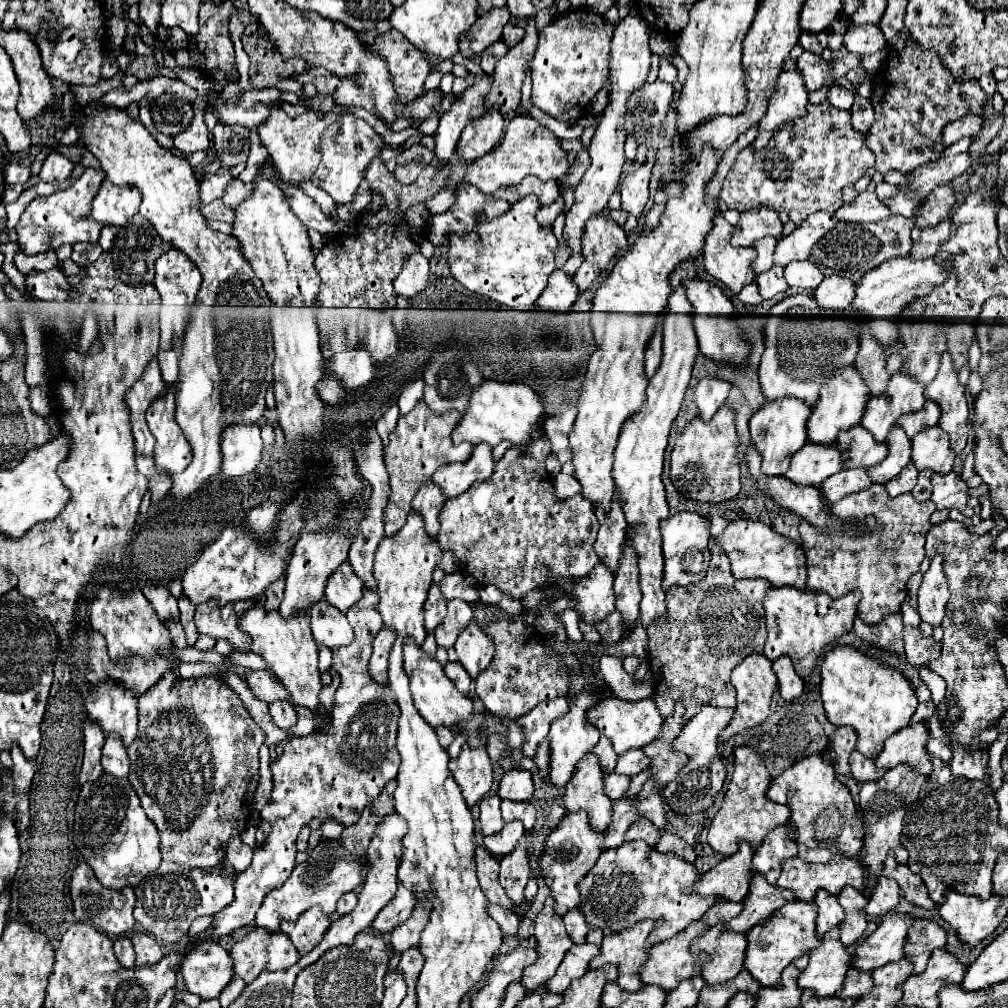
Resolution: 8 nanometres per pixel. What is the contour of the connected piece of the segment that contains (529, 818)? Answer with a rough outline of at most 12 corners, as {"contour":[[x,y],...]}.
{"contour":[[501,802],[503,820],[521,820],[525,830],[535,826],[531,802]]}

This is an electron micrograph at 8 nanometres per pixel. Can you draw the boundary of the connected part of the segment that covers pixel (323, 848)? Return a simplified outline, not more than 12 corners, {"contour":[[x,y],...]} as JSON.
{"contour":[[389,782],[345,838],[319,840],[273,888],[255,924],[331,914],[363,882],[367,846],[395,812]]}

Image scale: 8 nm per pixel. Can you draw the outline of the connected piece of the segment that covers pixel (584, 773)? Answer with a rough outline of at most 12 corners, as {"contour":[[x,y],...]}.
{"contour":[[587,752],[563,794],[567,810],[585,810],[607,830],[613,802],[605,772]]}

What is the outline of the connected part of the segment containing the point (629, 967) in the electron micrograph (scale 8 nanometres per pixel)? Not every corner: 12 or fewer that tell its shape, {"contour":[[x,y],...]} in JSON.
{"contour":[[659,920],[607,932],[589,968],[617,964],[617,984],[643,988],[639,970],[649,958],[649,932]]}

